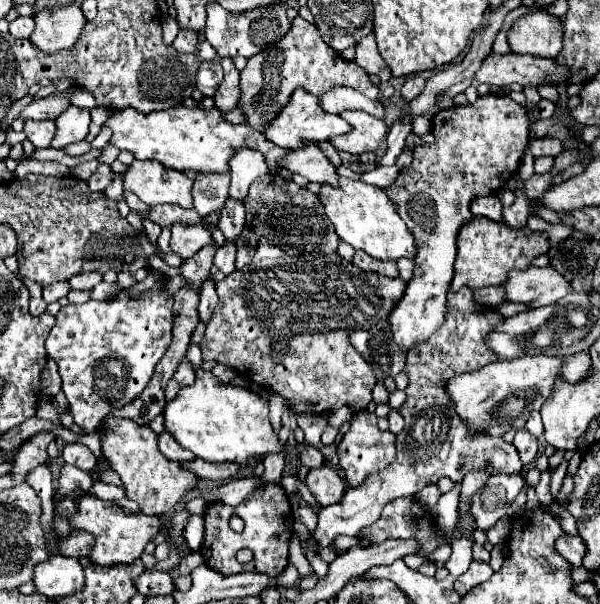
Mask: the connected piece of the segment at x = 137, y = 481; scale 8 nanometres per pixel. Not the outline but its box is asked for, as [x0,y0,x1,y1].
[101,419,199,515]

